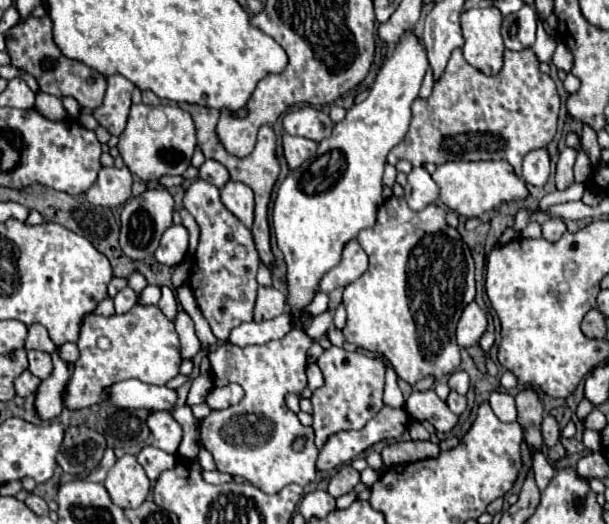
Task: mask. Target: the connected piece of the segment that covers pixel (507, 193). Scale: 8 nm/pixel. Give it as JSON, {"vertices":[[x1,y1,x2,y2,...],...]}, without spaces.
{"vertices":[[451,161,437,167,433,181,439,185,439,199,463,217,481,217,495,207,501,207,513,199,527,199,529,191,521,177,515,175,513,167,505,161]]}

